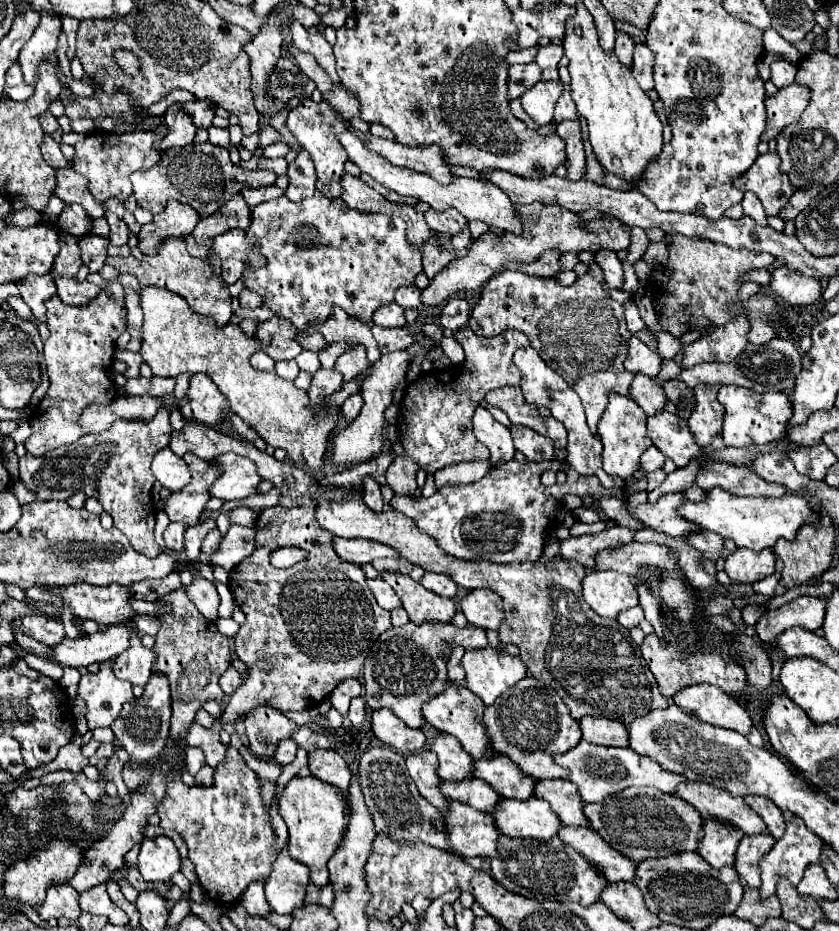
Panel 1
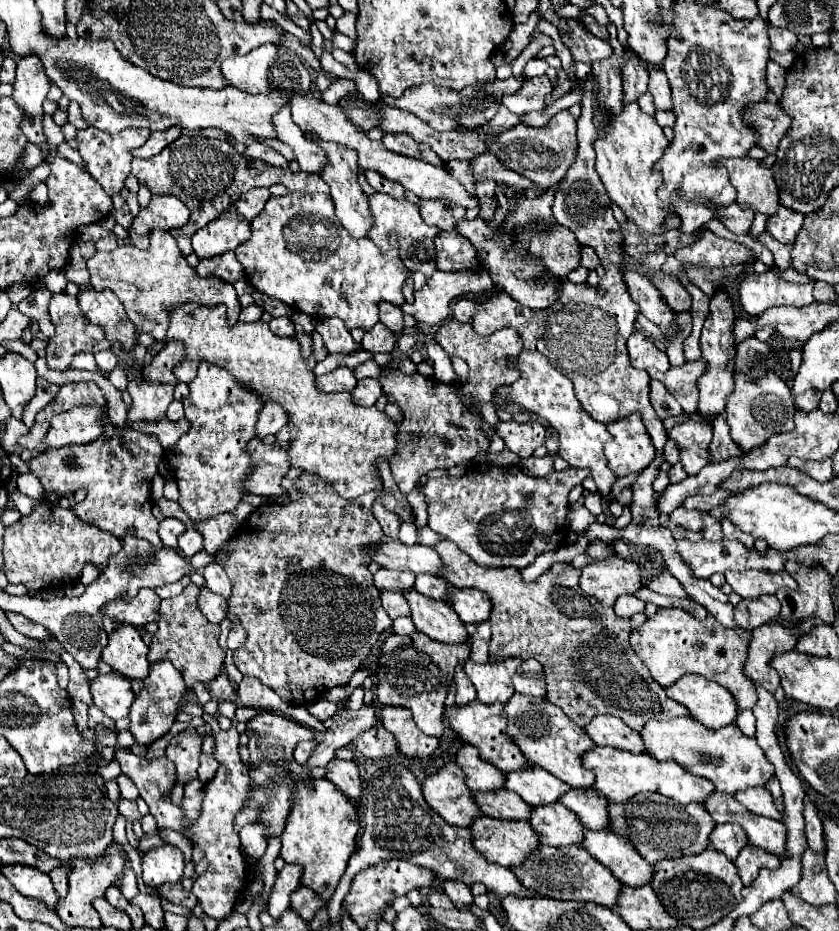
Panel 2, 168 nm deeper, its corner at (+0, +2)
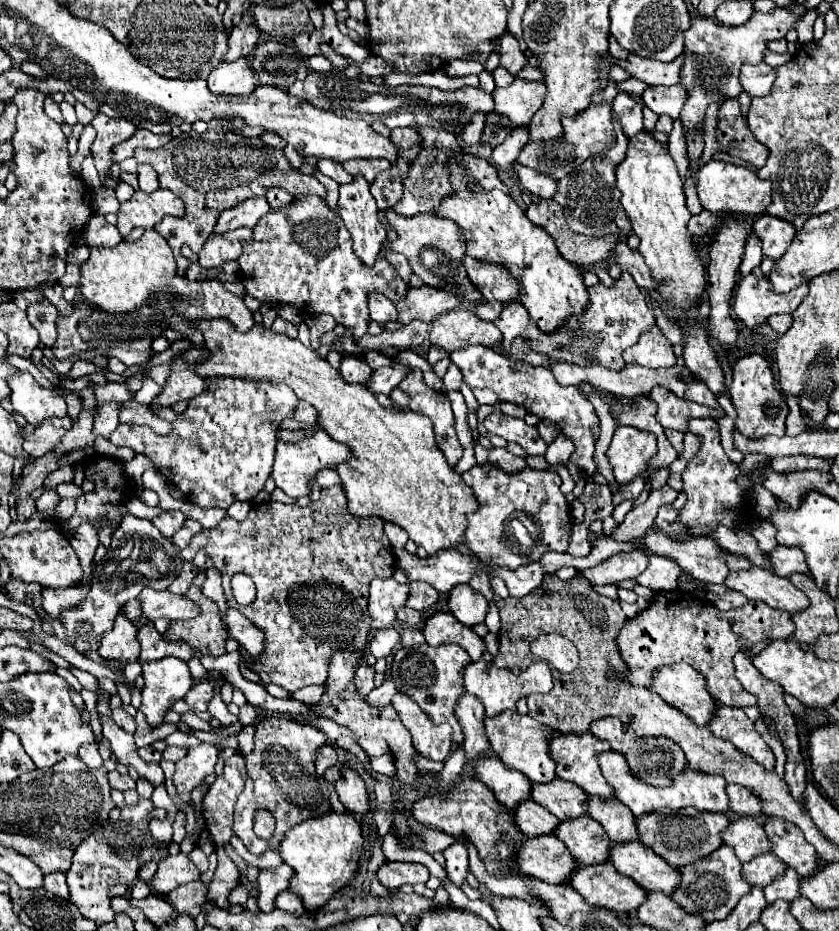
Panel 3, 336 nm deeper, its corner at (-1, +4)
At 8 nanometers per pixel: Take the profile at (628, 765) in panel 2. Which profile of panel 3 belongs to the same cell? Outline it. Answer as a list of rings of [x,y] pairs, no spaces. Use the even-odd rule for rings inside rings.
[[[603,751],[601,755],[597,755],[597,761],[599,761],[603,777],[615,789],[615,797],[621,803],[625,803],[635,817],[649,813],[649,811],[655,811],[655,809],[661,809],[661,807],[681,809],[681,807],[691,805],[699,811],[713,811],[713,813],[725,813],[729,809],[729,799],[725,795],[727,783],[721,775],[711,775],[711,773],[703,773],[703,771],[695,771],[695,769],[687,767],[685,771],[681,771],[673,777],[671,787],[653,787],[653,785],[645,783],[643,779],[635,777],[631,773],[631,767],[629,767],[625,755],[619,755],[617,751]]]

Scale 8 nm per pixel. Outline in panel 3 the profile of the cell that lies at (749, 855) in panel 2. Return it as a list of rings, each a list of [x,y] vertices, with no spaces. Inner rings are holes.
[[[763,853],[757,855],[755,859],[743,863],[743,879],[749,885],[759,885],[759,887],[767,887],[777,875],[783,875],[787,869],[787,865],[777,859],[773,853]]]

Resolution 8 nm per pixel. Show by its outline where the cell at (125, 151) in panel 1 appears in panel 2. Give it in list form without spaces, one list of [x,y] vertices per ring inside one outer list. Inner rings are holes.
[[[92,125],[88,129],[82,129],[78,131],[78,151],[80,155],[84,157],[86,161],[86,169],[88,173],[100,181],[102,189],[108,193],[108,195],[116,195],[120,193],[120,189],[124,187],[124,181],[126,177],[130,175],[130,161],[132,161],[132,155],[130,155],[130,149],[132,147],[140,147],[146,143],[150,131],[148,129],[124,129],[120,133],[108,133],[108,131],[100,131],[100,129],[92,129]]]

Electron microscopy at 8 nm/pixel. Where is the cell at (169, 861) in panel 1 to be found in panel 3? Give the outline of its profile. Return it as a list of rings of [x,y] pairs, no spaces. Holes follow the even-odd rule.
[[[177,853],[177,855],[167,855],[165,859],[159,861],[159,867],[151,879],[151,889],[155,893],[167,895],[169,891],[177,889],[179,885],[185,885],[189,881],[199,879],[199,869],[191,861],[187,853]]]

